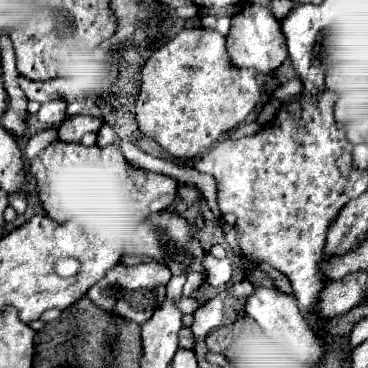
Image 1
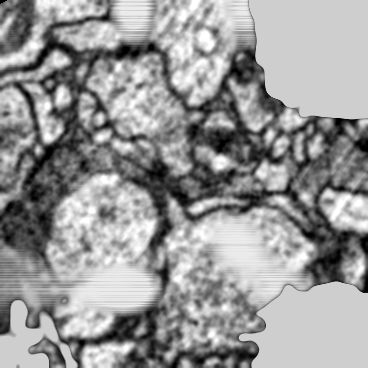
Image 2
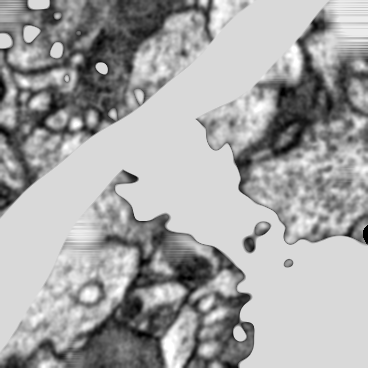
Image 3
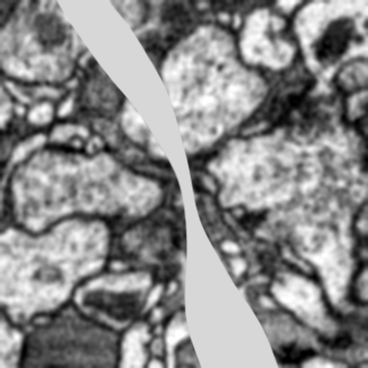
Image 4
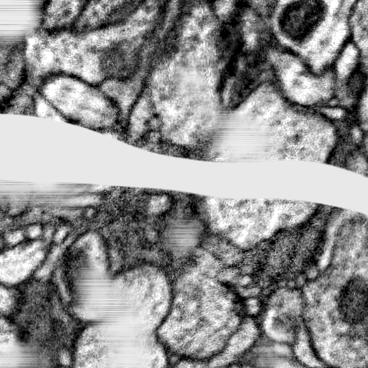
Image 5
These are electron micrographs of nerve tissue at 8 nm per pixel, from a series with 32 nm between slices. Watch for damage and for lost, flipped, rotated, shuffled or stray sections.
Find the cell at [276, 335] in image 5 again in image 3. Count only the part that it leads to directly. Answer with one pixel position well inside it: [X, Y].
[40, 104]

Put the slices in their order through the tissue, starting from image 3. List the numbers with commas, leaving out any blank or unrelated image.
3, 2, 1, 4, 5

